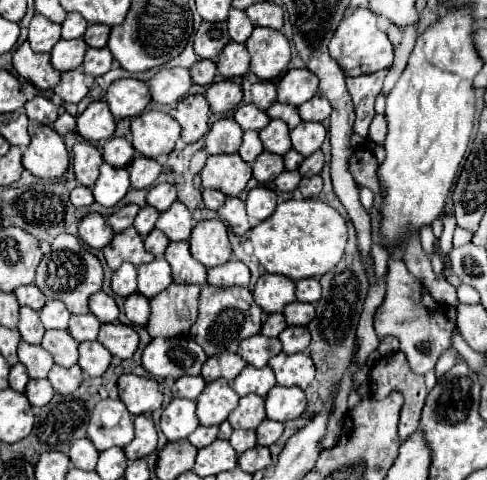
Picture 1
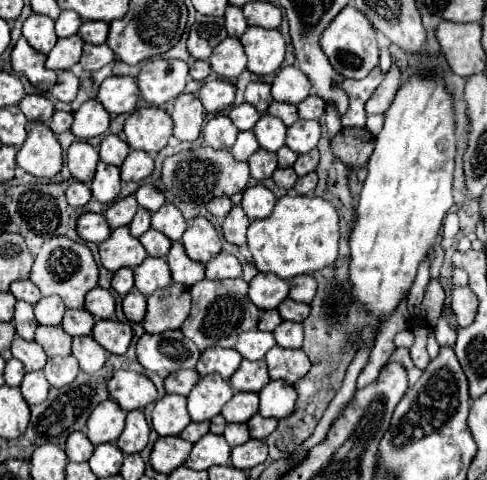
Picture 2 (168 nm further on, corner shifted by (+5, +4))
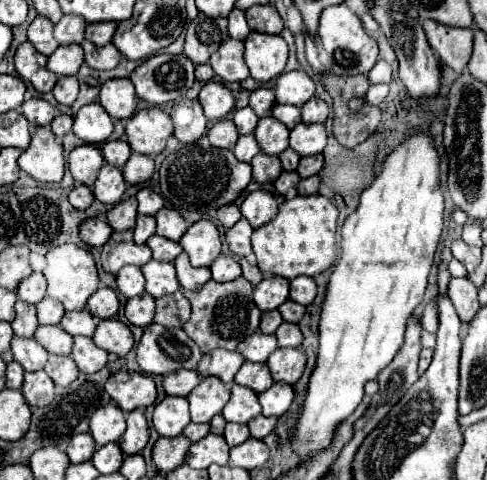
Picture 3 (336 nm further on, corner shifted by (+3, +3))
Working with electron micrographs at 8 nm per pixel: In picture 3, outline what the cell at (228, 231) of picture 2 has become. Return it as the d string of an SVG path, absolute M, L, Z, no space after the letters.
M239 219L239 221L225 233L225 239L227 239L227 243L229 243L229 249L231 249L235 255L241 255L241 257L249 255L249 253L251 253L251 241L249 241L251 233L253 233L253 227L247 225L245 219Z

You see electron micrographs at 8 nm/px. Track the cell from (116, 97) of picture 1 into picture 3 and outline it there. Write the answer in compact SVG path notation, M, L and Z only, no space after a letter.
M107 79L101 85L99 103L113 119L127 119L135 113L139 97L129 79Z

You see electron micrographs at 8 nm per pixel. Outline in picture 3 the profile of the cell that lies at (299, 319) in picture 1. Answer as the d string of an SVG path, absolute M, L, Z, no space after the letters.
M287 299L287 301L279 307L279 313L283 315L285 321L289 321L289 323L299 323L299 321L303 319L303 315L305 315L305 307L299 305L299 303L295 303L295 301L291 301L291 299Z

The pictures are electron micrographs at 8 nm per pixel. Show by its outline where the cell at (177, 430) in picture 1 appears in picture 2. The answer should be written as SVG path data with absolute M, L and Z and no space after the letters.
M165 394L155 402L151 424L159 436L177 436L191 422L187 414L187 398Z

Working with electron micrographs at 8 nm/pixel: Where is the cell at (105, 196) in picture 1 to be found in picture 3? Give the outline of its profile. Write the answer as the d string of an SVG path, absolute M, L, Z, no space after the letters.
M105 163L99 171L99 177L97 177L95 185L93 185L95 199L101 201L101 203L113 205L113 203L121 201L125 189L127 189L127 183L125 183L121 171L115 165Z

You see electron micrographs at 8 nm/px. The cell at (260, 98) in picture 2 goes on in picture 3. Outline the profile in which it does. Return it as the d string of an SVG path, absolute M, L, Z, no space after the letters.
M261 87L261 89L255 89L249 97L249 105L253 107L255 115L257 117L267 117L275 105L275 93L273 89L267 89L267 87Z

